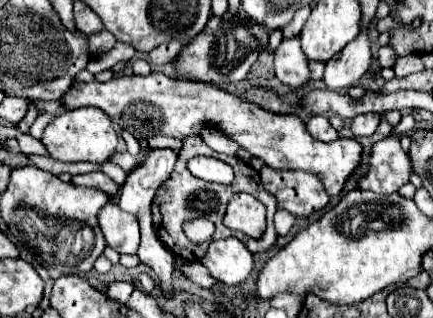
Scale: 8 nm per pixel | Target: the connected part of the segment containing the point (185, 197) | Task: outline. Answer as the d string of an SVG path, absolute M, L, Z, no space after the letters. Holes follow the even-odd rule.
M189 135L189 139L183 139L183 149L181 149L181 153L179 153L177 165L175 165L171 177L159 187L159 191L157 191L157 195L155 195L155 199L153 199L153 207L155 207L155 213L159 211L159 219L155 217L155 227L157 227L157 235L161 237L163 245L169 247L169 249L171 249L173 253L177 253L179 257L189 259L189 261L201 259L201 257L205 255L205 251L207 251L207 249L201 249L201 247L197 247L195 243L191 243L191 241L185 237L185 233L183 233L183 221L195 219L195 217L207 217L209 221L215 223L215 227L217 227L217 229L215 229L215 239L227 239L227 237L235 235L235 237L239 237L239 239L247 245L247 249L249 249L251 253L267 251L267 249L271 249L271 247L277 243L277 231L275 231L275 225L273 225L273 215L275 215L275 211L277 211L277 199L273 199L273 195L269 195L269 191L265 191L265 189L261 187L261 179L259 179L257 171L255 171L253 167L249 167L245 161L241 161L239 157L227 157L227 155L221 155L221 153L211 151L211 149L203 143L203 139L197 137L197 135ZM195 155L211 155L211 157L217 157L217 159L229 163L229 165L233 167L233 171L235 171L233 183L229 183L229 185L207 183L207 181L203 181L203 179L193 177L193 175L189 173L189 169L187 169L187 161L189 161L191 157L195 157ZM241 191L247 191L247 193L255 195L255 197L257 197L261 203L265 203L265 207L267 207L267 233L263 233L259 239L245 237L243 233L231 233L231 231L223 225L225 207L227 207L231 195L241 193Z

